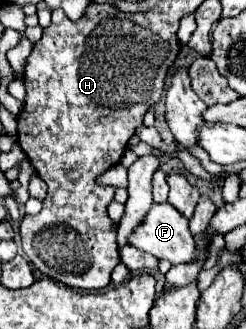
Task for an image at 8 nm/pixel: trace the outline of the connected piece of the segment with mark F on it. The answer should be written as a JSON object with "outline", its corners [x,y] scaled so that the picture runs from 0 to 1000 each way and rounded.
{"outline":[[[683,614],[659,620],[618,620],[618,632],[593,644],[593,663],[553,687],[545,711],[528,711],[528,742],[553,748],[577,766],[602,766],[618,778],[650,784],[683,784],[707,809],[740,802],[740,796],[780,796],[797,784],[797,748],[789,748],[789,723],[764,699],[764,669]]]}

